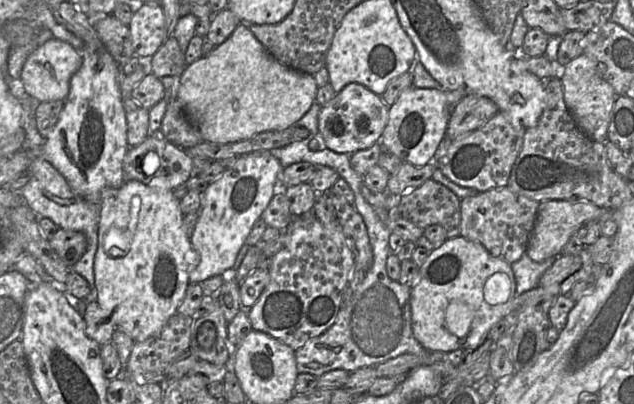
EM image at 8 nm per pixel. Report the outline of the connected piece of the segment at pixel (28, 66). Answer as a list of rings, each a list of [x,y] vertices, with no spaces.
[[[56,38],[47,40],[26,59],[20,81],[24,91],[38,102],[63,101],[66,99],[72,75],[82,65],[81,53],[68,43]]]

